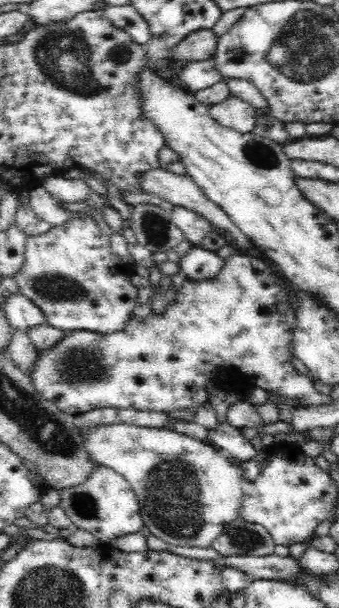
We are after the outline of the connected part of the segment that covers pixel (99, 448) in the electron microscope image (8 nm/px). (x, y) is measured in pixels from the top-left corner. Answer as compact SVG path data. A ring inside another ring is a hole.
M124 422L116 425L94 427L88 433L81 433L86 453L97 463L114 469L128 480L135 491L144 525L150 533L159 537L168 545L178 547L211 547L212 541L222 533L226 524L239 517L242 505L242 479L238 463L230 456L211 446L207 442L197 441L180 433L150 427L135 427Z

